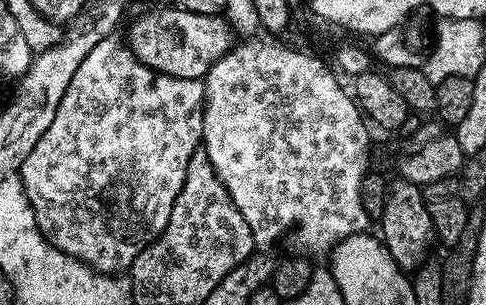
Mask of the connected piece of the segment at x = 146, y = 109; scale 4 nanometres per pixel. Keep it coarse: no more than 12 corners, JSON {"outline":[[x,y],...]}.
{"outline":[[118,36],[17,172],[52,245],[130,270],[203,140],[203,82]]}

